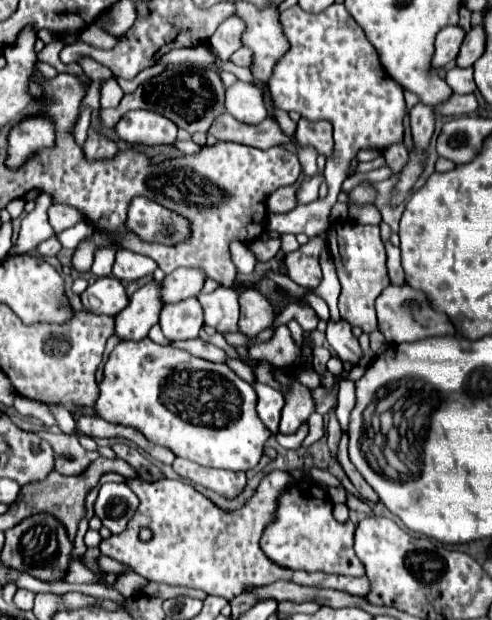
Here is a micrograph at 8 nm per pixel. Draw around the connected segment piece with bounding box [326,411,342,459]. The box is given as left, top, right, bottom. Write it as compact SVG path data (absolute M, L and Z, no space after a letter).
M334 411L330 413L330 423L326 427L328 431L328 449L330 449L330 455L332 459L336 459L336 453L338 453L338 443L340 443L340 427L338 427L338 421L334 419Z

